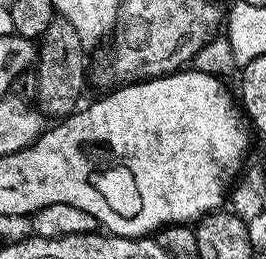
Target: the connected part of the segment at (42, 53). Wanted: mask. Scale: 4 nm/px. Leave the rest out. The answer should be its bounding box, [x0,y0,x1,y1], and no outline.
[34,16,87,120]

